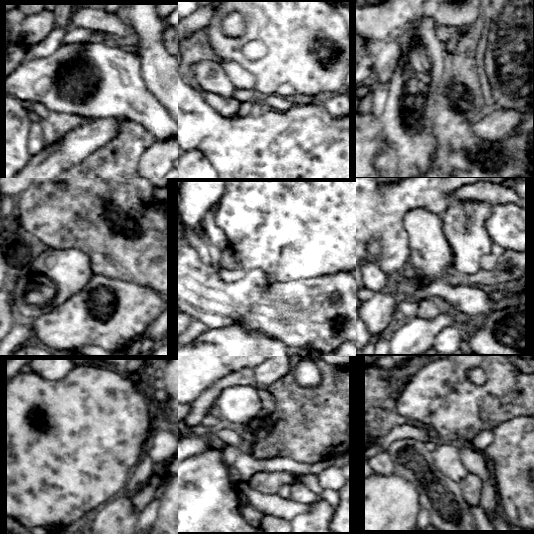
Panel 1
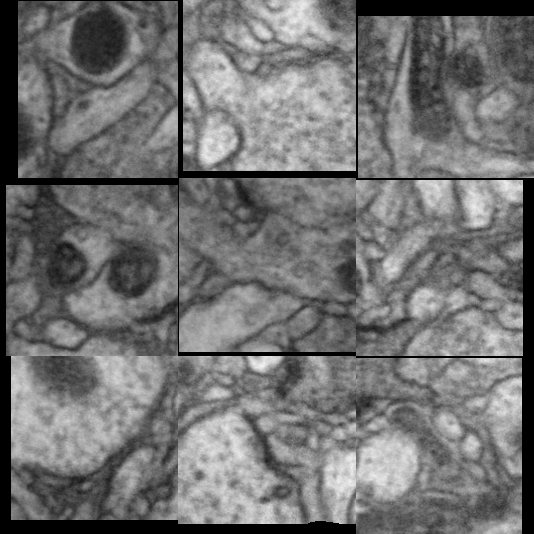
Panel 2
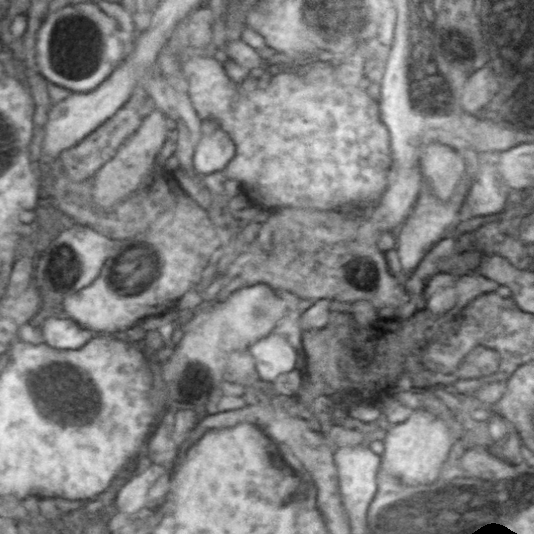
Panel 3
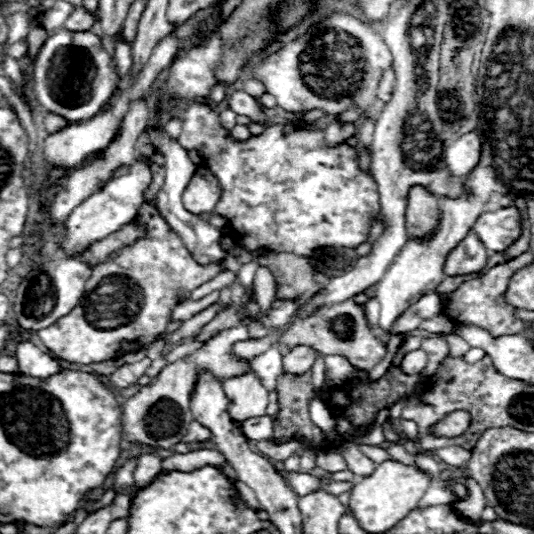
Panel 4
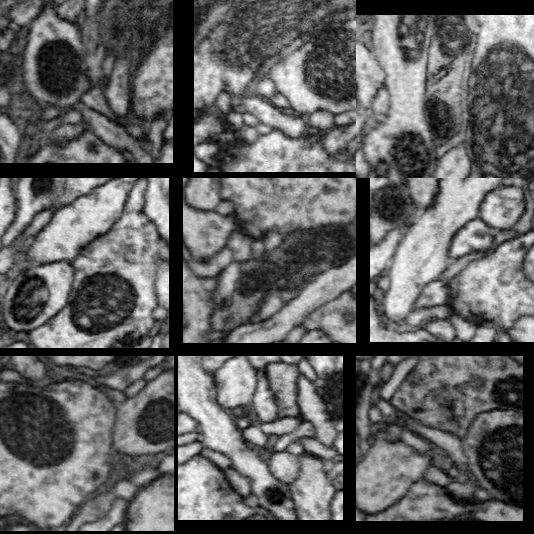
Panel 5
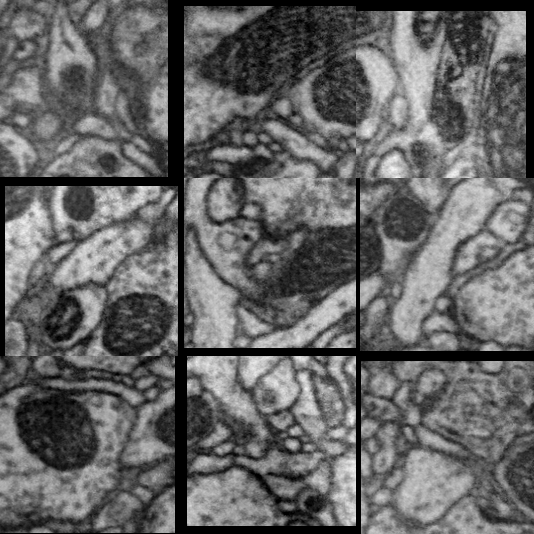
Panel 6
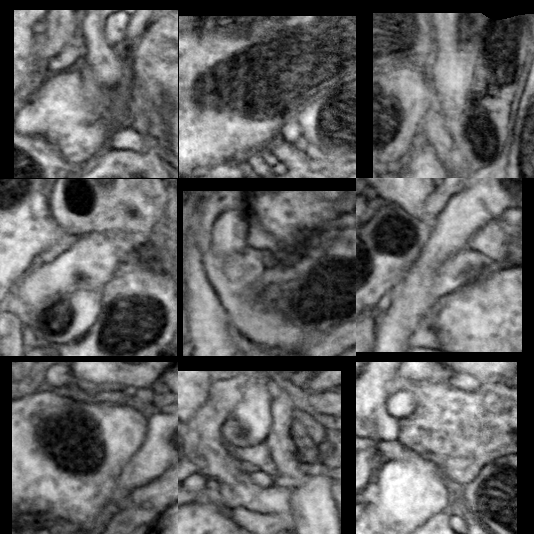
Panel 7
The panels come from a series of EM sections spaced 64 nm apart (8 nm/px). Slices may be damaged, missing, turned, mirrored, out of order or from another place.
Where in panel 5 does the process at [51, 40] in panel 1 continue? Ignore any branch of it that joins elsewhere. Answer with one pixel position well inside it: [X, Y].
[75, 6]

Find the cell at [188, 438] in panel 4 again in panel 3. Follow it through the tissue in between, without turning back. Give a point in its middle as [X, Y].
[231, 388]

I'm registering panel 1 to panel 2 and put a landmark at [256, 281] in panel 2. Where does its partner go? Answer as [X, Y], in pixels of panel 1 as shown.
[240, 329]

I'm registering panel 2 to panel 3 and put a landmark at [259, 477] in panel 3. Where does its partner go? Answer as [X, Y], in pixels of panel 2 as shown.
[243, 469]

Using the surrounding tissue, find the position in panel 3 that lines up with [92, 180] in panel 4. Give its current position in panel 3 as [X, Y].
[104, 149]

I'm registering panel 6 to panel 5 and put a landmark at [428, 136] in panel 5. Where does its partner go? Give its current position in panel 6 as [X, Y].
[443, 136]

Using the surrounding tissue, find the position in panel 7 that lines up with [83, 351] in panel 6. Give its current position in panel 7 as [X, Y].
[78, 346]

